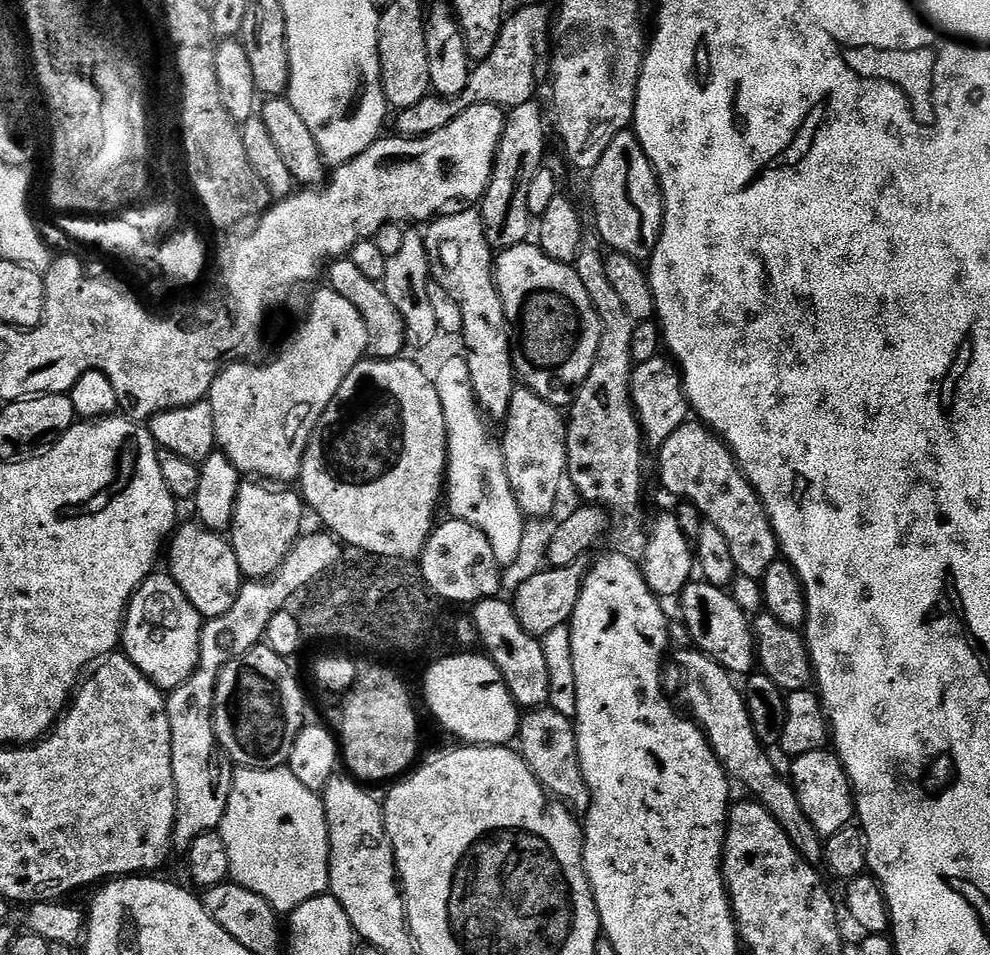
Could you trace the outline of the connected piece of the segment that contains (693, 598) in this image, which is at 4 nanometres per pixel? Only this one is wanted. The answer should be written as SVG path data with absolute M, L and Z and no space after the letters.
M689 582L678 597L688 636L695 647L730 673L748 674L757 667L756 634L748 613L734 602L731 591L707 582Z

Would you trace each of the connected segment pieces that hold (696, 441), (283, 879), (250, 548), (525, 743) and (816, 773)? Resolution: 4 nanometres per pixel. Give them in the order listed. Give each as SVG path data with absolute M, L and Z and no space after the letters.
M689 422L678 426L658 450L660 484L680 502L687 502L701 512L703 519L722 530L734 554L739 575L763 581L766 570L781 555L780 543L764 509L760 495L744 477L732 449L706 424Z
M242 768L232 773L232 789L226 814L219 826L219 834L226 842L230 858L229 877L246 890L264 898L277 914L287 914L310 898L325 895L328 887L328 823L321 793L310 790L283 768Z
M264 482L241 483L230 529L230 543L234 558L238 558L241 577L267 580L275 576L305 531L304 498L299 491L292 490L288 486L269 486Z
M547 706L525 711L520 717L518 751L549 796L562 804L567 804L573 813L587 813L589 806L592 805L592 795L588 784L584 781L578 758L576 725L573 717L558 714L558 710Z
M819 748L810 754L802 754L791 761L790 783L796 792L798 806L802 806L810 826L821 838L838 834L849 827L856 816L856 798L852 795L852 783L835 751Z

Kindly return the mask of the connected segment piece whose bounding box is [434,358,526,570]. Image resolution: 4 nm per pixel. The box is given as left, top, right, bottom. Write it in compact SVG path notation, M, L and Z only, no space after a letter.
M462 358L460 362L452 362L446 365L442 372L435 373L434 383L438 390L438 398L442 398L442 414L446 418L446 434L448 435L448 471L446 473L446 508L450 511L451 519L461 520L462 522L470 522L470 526L478 526L478 530L482 530L482 534L486 534L486 538L490 538L490 546L494 546L494 558L498 558L501 569L509 569L518 559L518 552L521 549L522 534L526 517L524 512L518 506L518 502L514 498L514 490L510 486L510 478L506 478L506 466L504 465L504 449L494 437L488 433L490 427L489 421L483 412L480 411L480 403L476 400L474 394L474 386L470 382L470 366L467 359Z

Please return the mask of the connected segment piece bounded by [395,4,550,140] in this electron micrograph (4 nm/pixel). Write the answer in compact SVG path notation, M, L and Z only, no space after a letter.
M532 4L521 12L507 17L500 26L500 37L494 50L485 60L479 61L468 74L468 89L460 96L446 97L430 94L418 102L413 108L402 108L395 113L395 131L405 140L413 140L426 134L434 134L434 130L442 130L462 110L475 104L493 104L505 110L522 106L527 100L533 99L536 92L536 79L540 76L540 63L550 52L550 16L538 5Z

